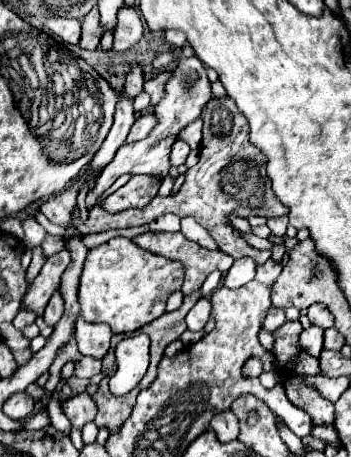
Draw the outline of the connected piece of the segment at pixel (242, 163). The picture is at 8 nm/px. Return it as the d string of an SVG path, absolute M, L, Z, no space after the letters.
M226 95L222 99L212 99L206 107L204 107L204 135L202 135L202 149L200 149L200 161L198 165L190 167L188 173L186 173L186 181L182 185L182 189L178 191L176 197L154 197L144 209L126 209L126 211L120 211L120 213L108 213L104 211L100 205L94 205L94 209L90 209L90 217L88 221L83 223L80 219L79 208L76 207L72 215L72 226L76 229L80 229L82 233L100 233L100 231L106 231L106 229L120 229L120 227L138 227L138 225L146 225L146 223L152 223L156 221L158 217L166 215L166 213L174 213L178 217L194 217L196 221L212 237L214 241L218 243L218 247L232 255L234 259L240 259L240 257L252 257L256 263L262 263L270 257L270 251L256 251L252 249L242 237L238 237L230 223L228 223L228 213L236 213L240 217L250 217L250 215L262 215L262 217L280 217L280 215L288 215L288 207L282 205L282 201L278 201L278 197L274 195L272 187L270 187L270 179L266 175L266 155L254 147L250 141L248 141L248 121L246 117L238 111L236 103Z

